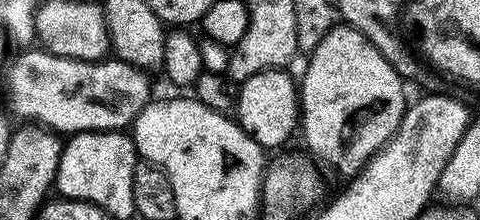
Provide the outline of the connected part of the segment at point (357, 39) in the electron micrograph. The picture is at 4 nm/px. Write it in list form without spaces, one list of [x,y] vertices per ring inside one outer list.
[[[335,25],[331,27],[330,30],[322,36],[322,40],[316,45],[314,51],[309,53],[306,61],[306,72],[303,73],[302,79],[300,75],[300,135],[306,138],[307,149],[305,148],[305,150],[309,152],[319,164],[327,163],[332,170],[339,171],[340,174],[346,175],[345,177],[353,177],[357,175],[358,172],[369,163],[370,158],[377,154],[377,152],[389,142],[393,135],[397,133],[397,127],[400,125],[401,119],[404,117],[408,106],[406,91],[402,88],[404,79],[401,75],[398,75],[392,64],[381,55],[380,49],[376,49],[376,45],[374,45],[364,33],[360,33],[354,27],[347,25]]]

